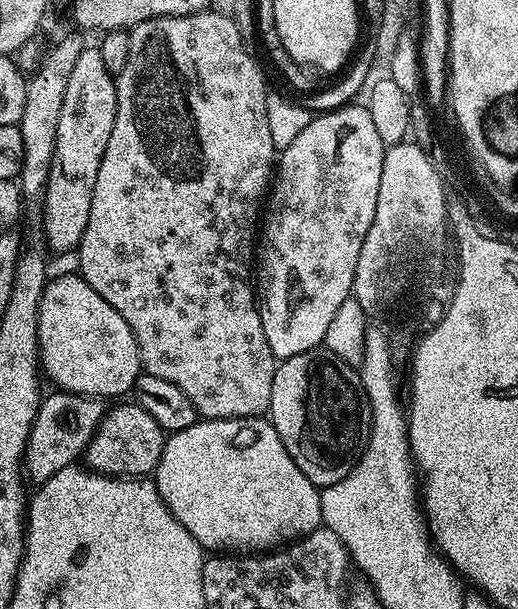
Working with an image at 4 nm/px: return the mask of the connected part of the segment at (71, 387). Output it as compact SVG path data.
M77 272L46 281L39 304L37 348L44 377L49 377L56 389L72 394L120 399L132 391L135 380L143 373L133 329Z

